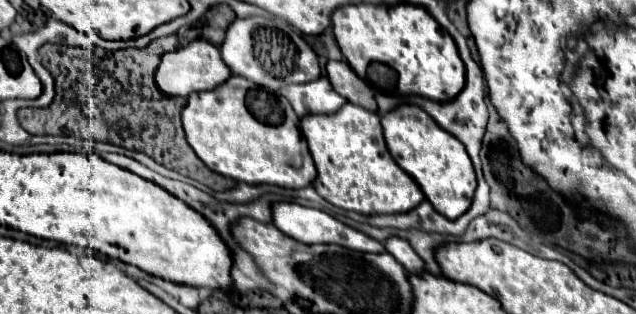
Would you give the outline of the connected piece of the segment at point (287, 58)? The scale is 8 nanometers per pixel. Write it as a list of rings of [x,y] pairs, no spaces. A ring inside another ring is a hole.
[[[277,17],[235,19],[227,29],[225,43],[221,45],[221,57],[235,75],[245,75],[271,91],[279,91],[291,83],[309,83],[321,75],[315,51],[305,43],[295,27]]]

